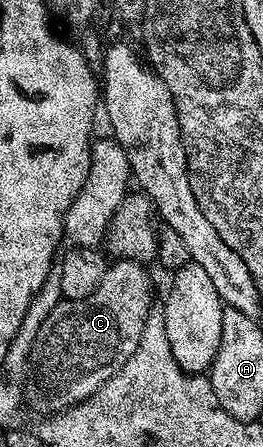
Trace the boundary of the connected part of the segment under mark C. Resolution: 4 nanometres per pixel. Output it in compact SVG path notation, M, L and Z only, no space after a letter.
M117 259L108 268L108 272L104 274L104 280L98 285L98 289L94 293L90 293L90 297L85 299L64 299L56 304L56 307L46 317L46 321L42 321L42 325L36 329L36 340L32 346L30 356L30 364L32 363L32 395L45 407L45 412L55 413L64 411L68 407L72 407L75 403L86 401L86 397L90 397L99 389L106 381L110 381L110 377L114 377L114 373L118 373L118 369L122 369L122 365L126 365L126 361L134 353L134 349L138 349L140 338L144 332L144 323L148 320L148 315L154 309L152 303L152 279L148 276L149 268L142 263L135 263L129 259Z

